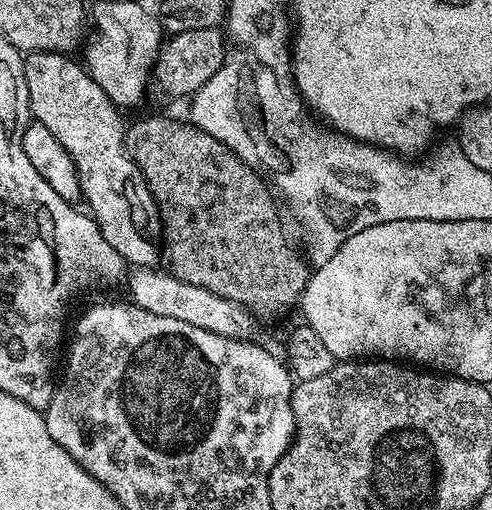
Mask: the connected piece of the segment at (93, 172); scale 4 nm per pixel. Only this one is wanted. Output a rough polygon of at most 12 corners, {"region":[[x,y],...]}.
{"region":[[63,52],[23,59],[34,121],[132,267],[161,262],[159,209],[120,107]]}

